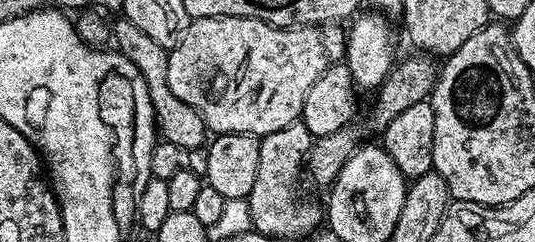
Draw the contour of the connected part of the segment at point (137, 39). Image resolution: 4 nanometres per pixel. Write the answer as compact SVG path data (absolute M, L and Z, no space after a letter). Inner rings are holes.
M127 20L115 23L114 42L120 53L131 60L134 68L138 68L138 72L142 72L142 80L146 80L146 88L150 92L150 100L156 113L159 137L163 141L165 138L170 145L177 146L180 152L187 152L205 145L206 127L202 116L194 108L190 108L190 104L178 100L178 96L174 96L170 92L170 84L166 80L169 51L163 46L154 44L154 40L150 40L150 36L146 36L146 32L142 32L142 28L138 28L138 24Z

